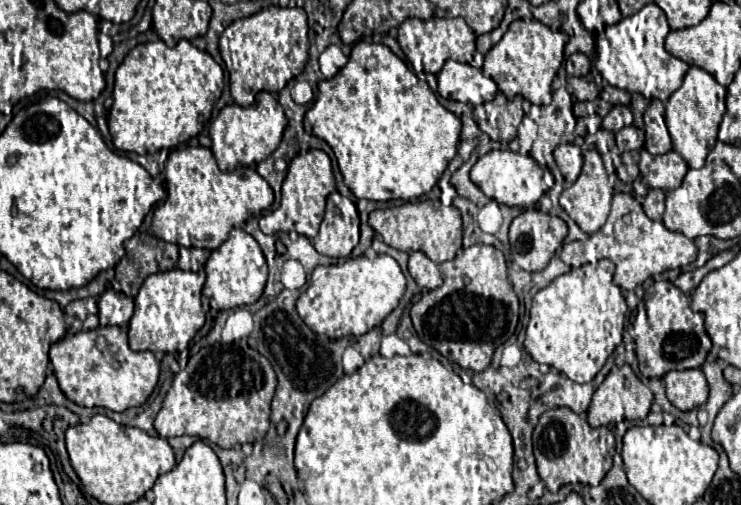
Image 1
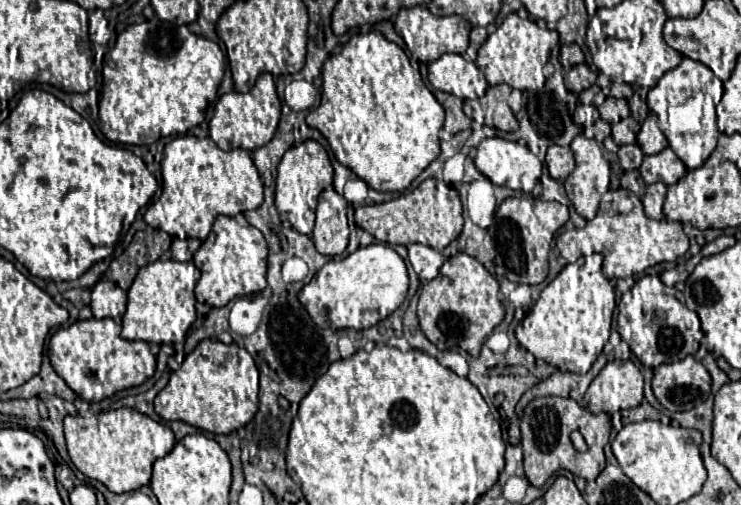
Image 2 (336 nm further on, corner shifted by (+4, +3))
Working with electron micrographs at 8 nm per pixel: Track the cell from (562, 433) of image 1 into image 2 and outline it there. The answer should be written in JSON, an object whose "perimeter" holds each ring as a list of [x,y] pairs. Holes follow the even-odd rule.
{"perimeter":[[[540,397],[528,403],[524,409],[524,417],[520,421],[522,429],[522,447],[524,447],[524,469],[526,477],[534,487],[542,487],[554,473],[570,471],[572,475],[584,477],[586,481],[594,481],[606,465],[604,445],[610,439],[610,417],[606,413],[592,415],[586,407],[580,407],[570,397]],[[572,431],[580,431],[588,451],[580,453],[574,449],[570,441]]]}

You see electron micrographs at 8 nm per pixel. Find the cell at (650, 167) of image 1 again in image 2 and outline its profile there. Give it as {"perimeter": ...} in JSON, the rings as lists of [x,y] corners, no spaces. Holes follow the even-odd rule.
{"perimeter":[[[664,149],[656,155],[648,155],[644,157],[642,165],[640,165],[640,175],[644,179],[644,183],[656,183],[662,181],[666,185],[674,185],[678,179],[682,179],[686,175],[686,165],[674,155],[672,149]]]}

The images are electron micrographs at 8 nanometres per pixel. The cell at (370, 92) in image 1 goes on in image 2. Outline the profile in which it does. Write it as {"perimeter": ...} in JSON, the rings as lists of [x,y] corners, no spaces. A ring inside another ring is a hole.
{"perimeter":[[[370,31],[366,35],[354,35],[338,55],[330,55],[328,61],[324,63],[322,67],[322,101],[320,101],[320,107],[316,107],[314,111],[308,113],[306,117],[306,123],[314,129],[318,129],[330,143],[330,149],[334,151],[336,159],[348,167],[350,171],[354,171],[362,181],[366,181],[374,191],[380,191],[380,193],[392,193],[392,191],[406,191],[410,187],[410,183],[440,155],[440,139],[438,139],[438,131],[442,129],[444,125],[444,107],[436,101],[436,97],[430,93],[430,89],[424,85],[424,81],[419,73],[413,67],[410,67],[410,61],[408,61],[408,55],[392,41],[386,41],[384,35],[380,31]]]}

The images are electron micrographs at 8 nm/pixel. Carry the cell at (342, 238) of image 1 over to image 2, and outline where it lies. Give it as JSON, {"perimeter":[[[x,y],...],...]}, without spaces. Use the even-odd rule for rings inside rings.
{"perimeter":[[[326,187],[318,197],[316,209],[316,227],[312,233],[312,241],[316,251],[322,255],[342,255],[348,245],[348,221],[346,221],[346,199],[334,191],[334,187]]]}

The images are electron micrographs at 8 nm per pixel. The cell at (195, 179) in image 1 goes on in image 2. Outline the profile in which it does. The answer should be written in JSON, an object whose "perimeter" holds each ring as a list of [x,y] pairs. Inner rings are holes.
{"perimeter":[[[184,135],[164,147],[162,195],[148,207],[144,221],[172,237],[196,237],[204,241],[218,215],[234,217],[236,213],[258,209],[262,201],[264,185],[248,151],[222,151],[210,137],[198,139],[194,135]]]}

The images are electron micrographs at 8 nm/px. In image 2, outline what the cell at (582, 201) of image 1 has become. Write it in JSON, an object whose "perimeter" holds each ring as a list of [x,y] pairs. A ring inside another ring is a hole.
{"perimeter":[[[578,135],[570,149],[576,157],[576,169],[564,181],[566,195],[578,215],[590,221],[598,211],[602,195],[610,189],[610,163],[602,157],[598,143],[584,135]]]}

